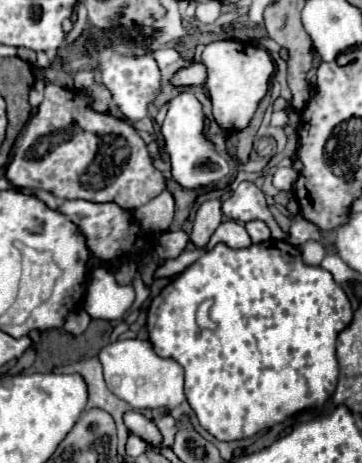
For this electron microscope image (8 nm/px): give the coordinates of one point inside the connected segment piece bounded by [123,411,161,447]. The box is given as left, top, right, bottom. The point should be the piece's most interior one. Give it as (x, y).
(139, 424)

